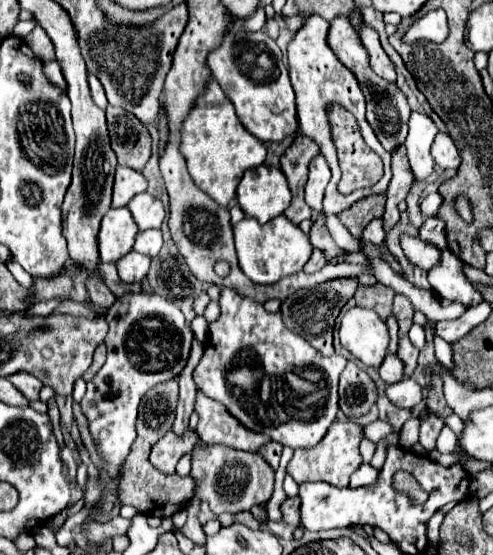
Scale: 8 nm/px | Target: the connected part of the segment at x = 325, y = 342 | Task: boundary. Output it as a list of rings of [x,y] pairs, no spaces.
[[[345,277],[345,279],[333,279],[325,281],[321,285],[315,285],[315,289],[299,289],[291,297],[287,297],[281,303],[281,317],[287,329],[293,333],[299,333],[305,341],[309,341],[321,355],[333,355],[333,327],[335,319],[341,311],[341,307],[355,295],[359,287],[357,277]]]

